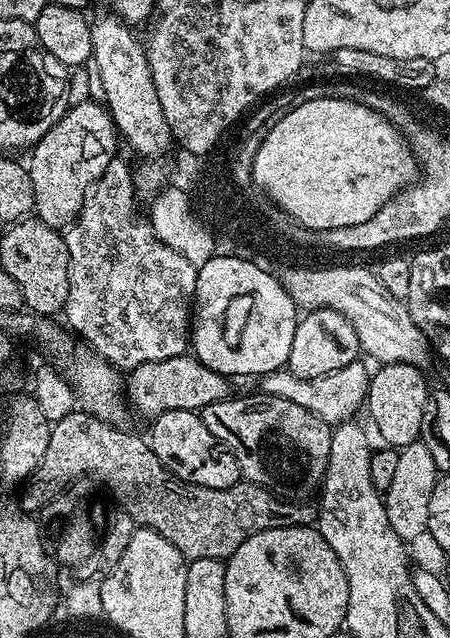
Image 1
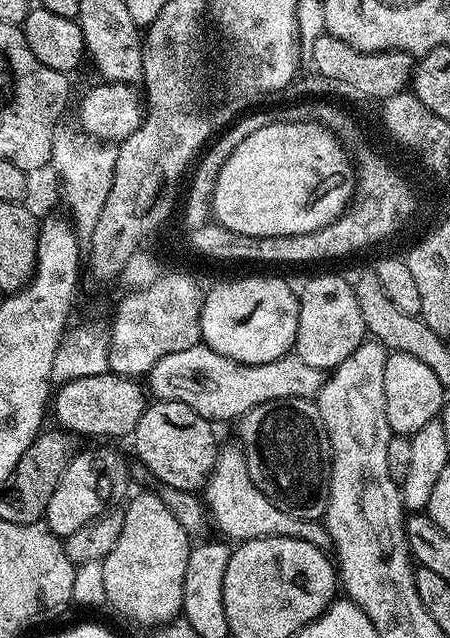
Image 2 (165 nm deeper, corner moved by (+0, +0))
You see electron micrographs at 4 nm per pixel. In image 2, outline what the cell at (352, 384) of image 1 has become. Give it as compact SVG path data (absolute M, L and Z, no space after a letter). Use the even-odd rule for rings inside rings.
M201 342L190 346L190 350L171 352L162 358L148 371L146 384L156 400L186 402L202 418L217 422L235 421L267 400L285 400L288 396L312 400L322 390L325 379L325 369L309 366L294 354L274 358L274 362L239 364Z

